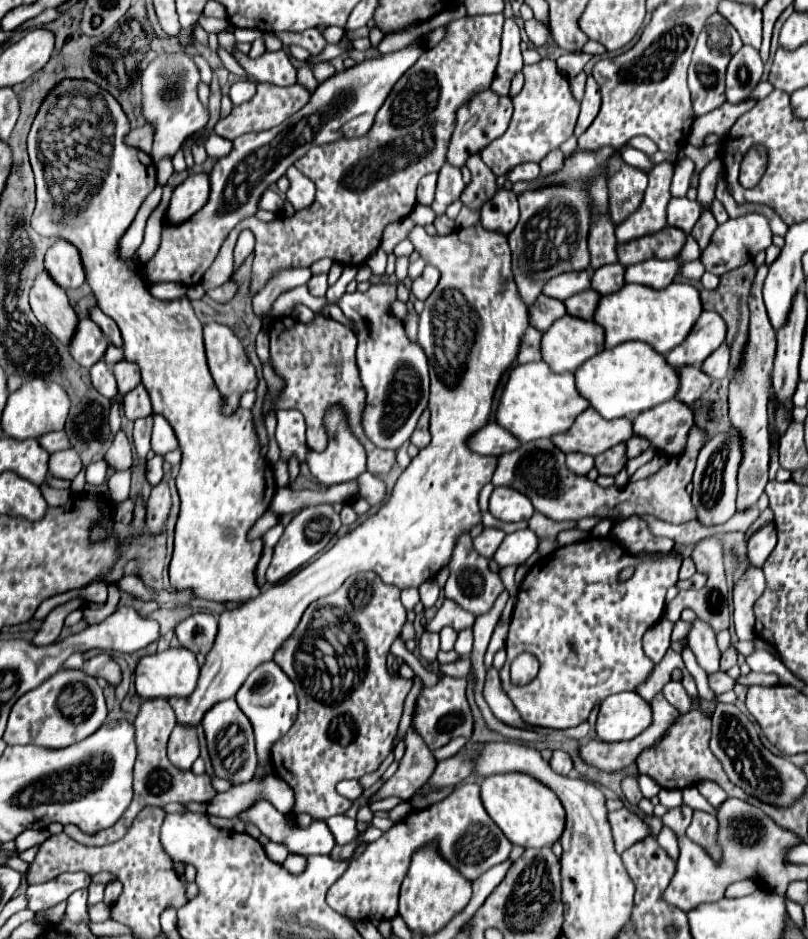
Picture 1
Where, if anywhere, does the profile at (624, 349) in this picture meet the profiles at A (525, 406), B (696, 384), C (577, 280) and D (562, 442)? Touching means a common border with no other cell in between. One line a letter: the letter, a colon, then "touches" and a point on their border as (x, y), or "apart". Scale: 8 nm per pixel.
A: touches (580, 391)
B: touches (680, 382)
C: apart
D: touches (607, 418)

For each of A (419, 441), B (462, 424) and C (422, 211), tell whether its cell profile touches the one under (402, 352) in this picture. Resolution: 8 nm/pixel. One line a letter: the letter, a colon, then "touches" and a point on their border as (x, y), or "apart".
A: touches (416, 424)
B: touches (428, 371)
C: apart

